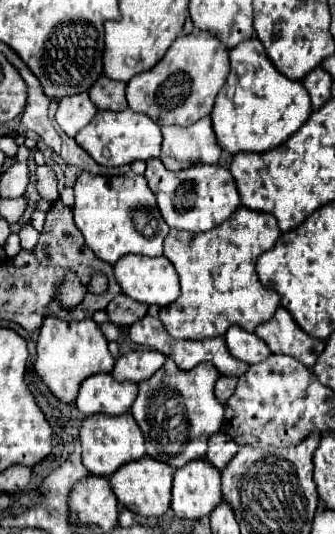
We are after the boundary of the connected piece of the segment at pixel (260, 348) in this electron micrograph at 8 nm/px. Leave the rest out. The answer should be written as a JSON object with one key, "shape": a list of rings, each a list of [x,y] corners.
{"shape":[[[239,326],[229,328],[225,340],[227,340],[229,354],[245,364],[255,364],[269,356],[269,348],[257,338],[257,334],[249,334]]]}

